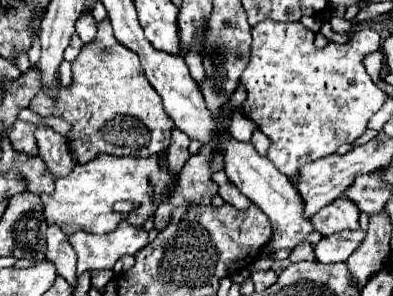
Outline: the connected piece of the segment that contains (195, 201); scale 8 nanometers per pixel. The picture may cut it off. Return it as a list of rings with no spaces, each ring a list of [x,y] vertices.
[[[208,144],[188,158],[188,164],[184,164],[180,176],[176,178],[172,198],[154,214],[154,226],[159,232],[170,224],[172,212],[178,206],[208,206],[212,202],[212,196],[218,194],[216,184],[212,184],[212,172],[216,172],[216,168],[224,168],[224,152],[208,148]]]

